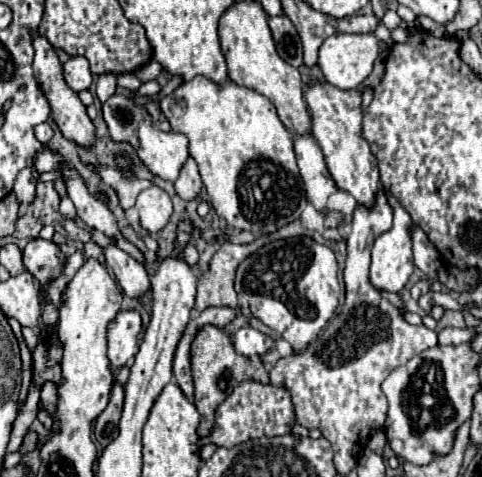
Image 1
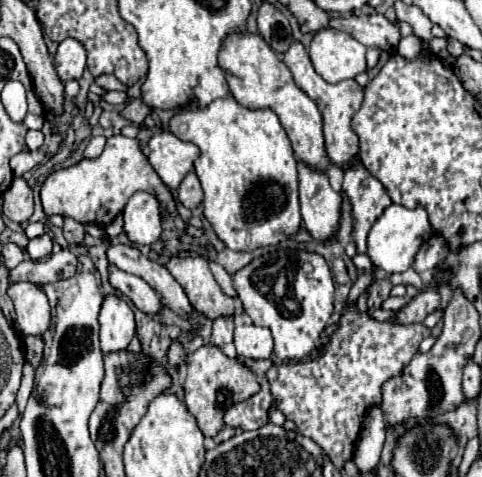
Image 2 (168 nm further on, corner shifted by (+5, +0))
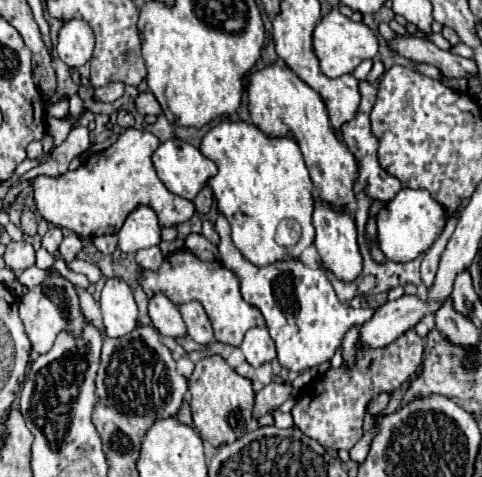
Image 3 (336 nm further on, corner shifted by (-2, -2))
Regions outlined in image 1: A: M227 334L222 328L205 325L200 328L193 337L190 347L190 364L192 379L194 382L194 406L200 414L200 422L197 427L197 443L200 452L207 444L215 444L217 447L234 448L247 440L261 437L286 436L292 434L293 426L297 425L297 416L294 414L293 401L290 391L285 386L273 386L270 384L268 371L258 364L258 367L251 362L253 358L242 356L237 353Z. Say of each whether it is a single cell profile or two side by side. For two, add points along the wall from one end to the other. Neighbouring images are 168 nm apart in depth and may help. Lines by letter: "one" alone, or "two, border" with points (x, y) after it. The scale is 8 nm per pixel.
A: two, border (269, 383), (252, 379), (241, 381), (216, 408), (210, 432), (199, 439)

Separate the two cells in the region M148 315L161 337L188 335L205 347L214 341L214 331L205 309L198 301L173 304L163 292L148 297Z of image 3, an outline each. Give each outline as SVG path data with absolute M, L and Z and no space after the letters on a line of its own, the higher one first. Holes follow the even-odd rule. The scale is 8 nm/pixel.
M163 292L148 297L148 315L152 326L160 332L161 337L177 339L186 336L187 327L179 313L178 305L173 304Z
M190 301L178 304L178 309L187 327L186 335L205 347L212 344L214 331L202 304L198 301Z

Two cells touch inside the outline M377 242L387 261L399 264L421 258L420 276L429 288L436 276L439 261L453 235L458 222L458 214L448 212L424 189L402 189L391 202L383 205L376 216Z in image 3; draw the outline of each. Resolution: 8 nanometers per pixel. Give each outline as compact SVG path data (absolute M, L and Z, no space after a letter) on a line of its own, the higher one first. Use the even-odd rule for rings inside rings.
M402 189L376 216L377 242L387 261L399 264L421 258L443 232L448 212L424 189Z
M458 214L448 215L448 220L443 232L440 232L439 238L437 238L433 245L427 249L427 252L424 252L424 255L421 256L420 276L426 288L429 288L429 286L433 284L439 267L439 261L443 251L445 251L445 247L447 247L447 243L451 239L451 235L453 235L457 222Z

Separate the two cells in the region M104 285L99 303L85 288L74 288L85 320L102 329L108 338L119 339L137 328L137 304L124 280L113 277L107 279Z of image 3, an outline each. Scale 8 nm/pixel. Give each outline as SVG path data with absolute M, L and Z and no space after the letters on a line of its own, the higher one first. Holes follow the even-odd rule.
M113 277L107 279L104 285L99 300L104 335L119 339L137 328L137 304L124 280Z
M74 286L79 297L80 310L83 313L85 320L92 322L98 326L99 329L104 329L102 312L100 310L100 303L95 301L95 298L91 296L91 293L87 292L85 288L79 288Z

